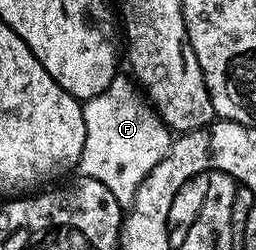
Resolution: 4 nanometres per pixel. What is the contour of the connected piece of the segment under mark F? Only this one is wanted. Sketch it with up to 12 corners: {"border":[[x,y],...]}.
{"border":[[116,75],[82,102],[77,166],[130,206],[172,130]]}

